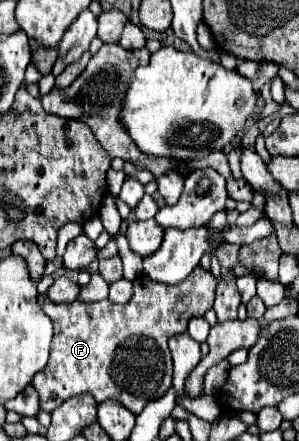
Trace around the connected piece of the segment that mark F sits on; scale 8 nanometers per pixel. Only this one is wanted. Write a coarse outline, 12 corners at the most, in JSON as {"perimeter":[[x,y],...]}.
{"perimeter":[[214,275],[138,277],[124,307],[54,303],[44,411],[88,393],[138,415],[172,385],[168,339],[212,309]]}

